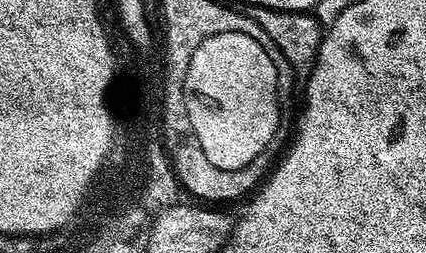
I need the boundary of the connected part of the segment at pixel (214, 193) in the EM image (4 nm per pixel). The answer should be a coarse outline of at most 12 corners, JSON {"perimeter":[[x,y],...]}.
{"perimeter":[[283,122],[255,162],[237,172],[206,163],[186,146],[171,154],[180,187],[194,201],[225,206],[256,193],[290,143]]}

